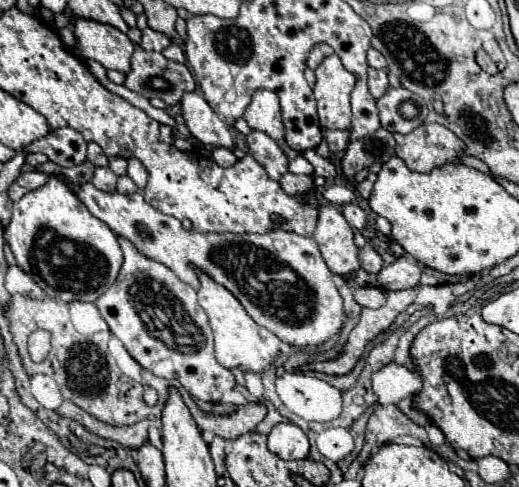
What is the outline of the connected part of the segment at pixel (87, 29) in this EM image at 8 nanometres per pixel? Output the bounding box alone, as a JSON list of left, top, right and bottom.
[74,17,134,73]

